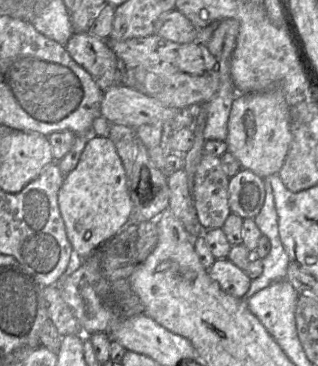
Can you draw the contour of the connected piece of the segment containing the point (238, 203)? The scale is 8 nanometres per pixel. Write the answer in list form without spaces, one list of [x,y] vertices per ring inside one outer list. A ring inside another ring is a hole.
[[[241,169],[229,179],[228,204],[231,213],[242,219],[255,218],[265,199],[264,179],[250,170]]]

